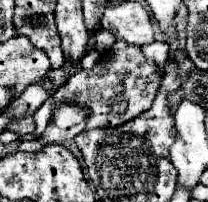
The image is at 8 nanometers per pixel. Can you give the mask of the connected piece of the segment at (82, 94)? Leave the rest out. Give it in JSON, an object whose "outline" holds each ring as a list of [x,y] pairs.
{"outline":[[[116,41],[112,45],[112,49],[102,53],[102,59],[98,61],[98,65],[94,69],[88,69],[88,71],[80,69],[78,73],[72,75],[72,79],[68,79],[62,87],[56,89],[56,93],[52,93],[44,101],[44,105],[34,113],[34,123],[36,123],[34,133],[20,135],[20,141],[32,141],[38,135],[42,135],[44,127],[48,125],[48,121],[52,117],[52,111],[62,103],[74,103],[74,105],[90,111],[86,117],[88,131],[104,129],[104,127],[118,127],[152,107],[152,101],[160,87],[160,79],[162,77],[156,75],[156,67],[152,67],[152,63],[148,63],[148,59],[144,59],[140,47],[128,45],[124,41]]]}

